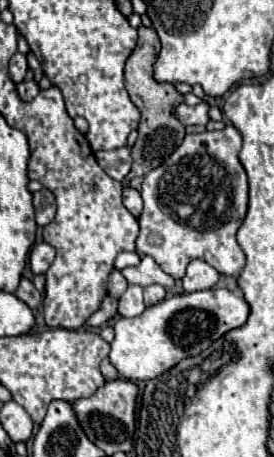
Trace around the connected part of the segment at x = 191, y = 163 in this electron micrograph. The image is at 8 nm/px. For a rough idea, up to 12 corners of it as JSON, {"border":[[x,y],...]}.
{"border":[[188,134],[142,182],[136,248],[226,276],[248,208],[242,136]]}

